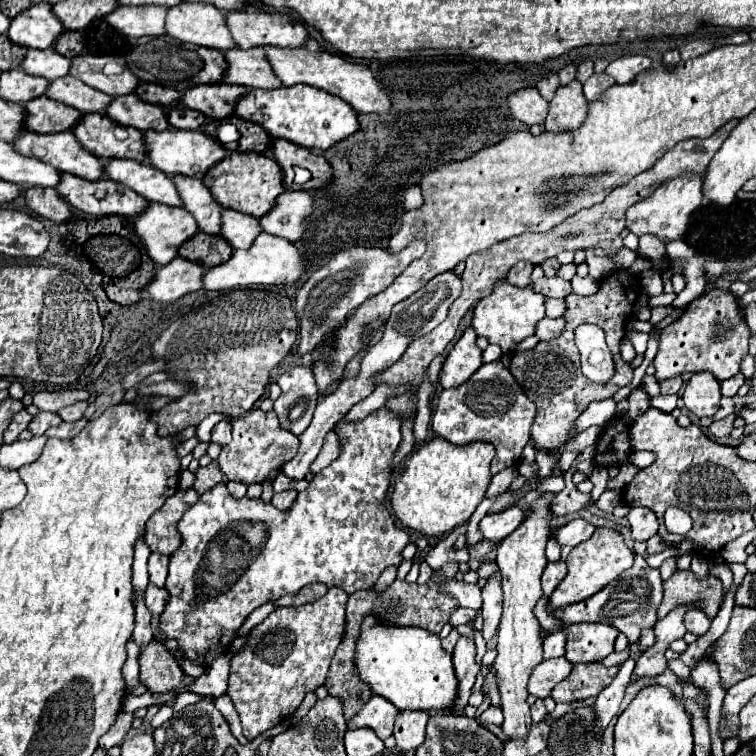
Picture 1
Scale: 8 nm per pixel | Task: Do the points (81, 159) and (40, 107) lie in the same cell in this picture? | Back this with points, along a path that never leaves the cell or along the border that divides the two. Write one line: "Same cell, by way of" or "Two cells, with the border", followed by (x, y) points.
Two cells, with the border (26, 130), (30, 130), (31, 132), (36, 132), (39, 134), (56, 134), (66, 131), (72, 131)

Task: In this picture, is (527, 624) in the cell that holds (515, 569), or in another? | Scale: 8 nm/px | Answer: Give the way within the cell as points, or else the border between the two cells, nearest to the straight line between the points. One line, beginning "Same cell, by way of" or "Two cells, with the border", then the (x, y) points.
Same cell, by way of (520, 597)

